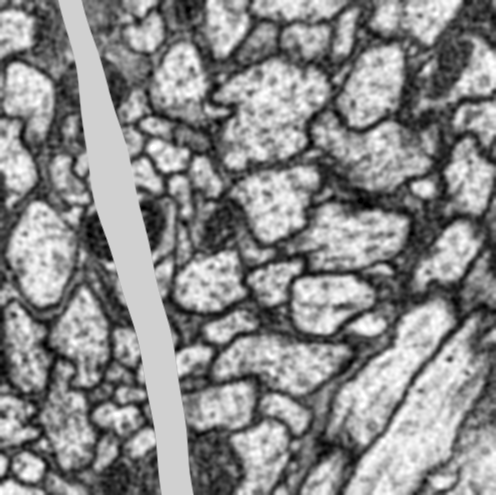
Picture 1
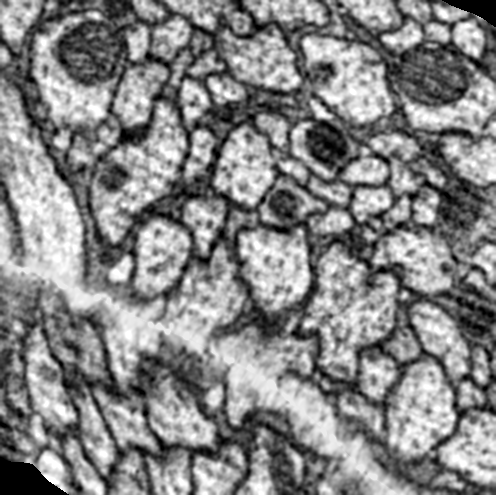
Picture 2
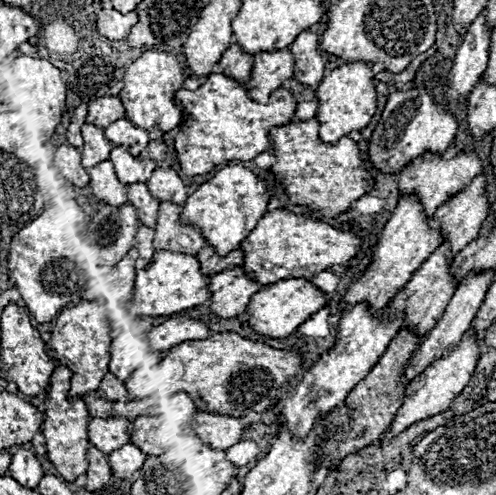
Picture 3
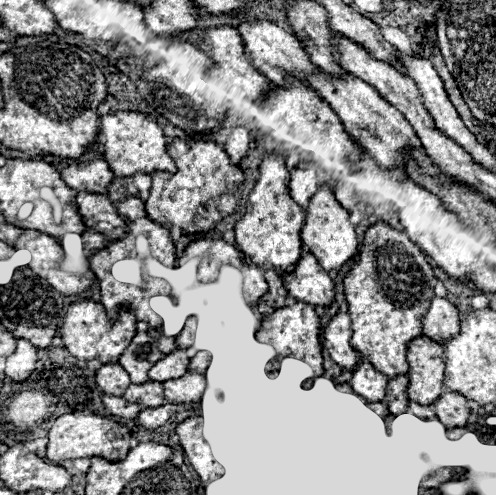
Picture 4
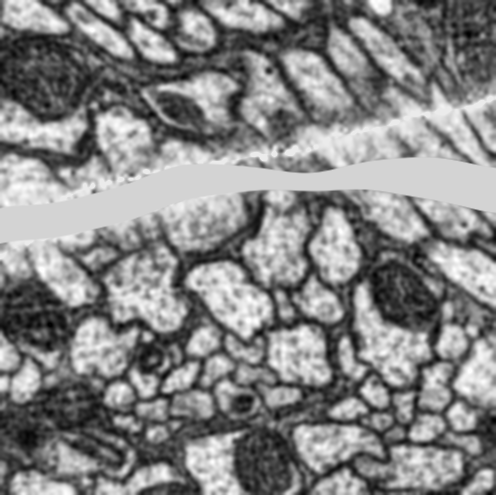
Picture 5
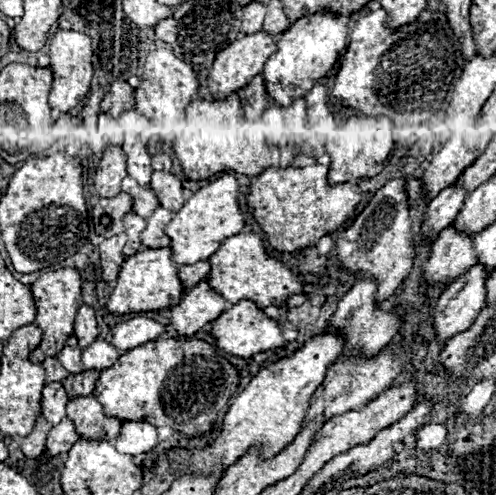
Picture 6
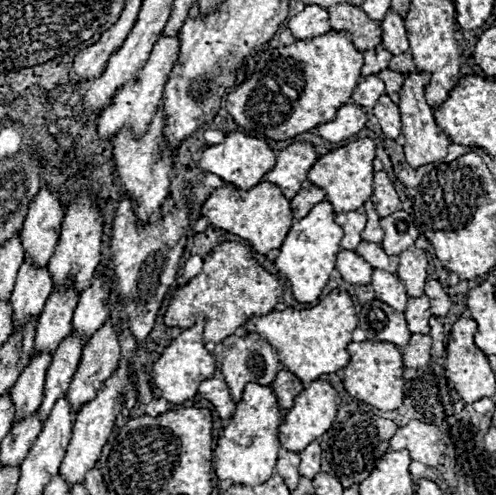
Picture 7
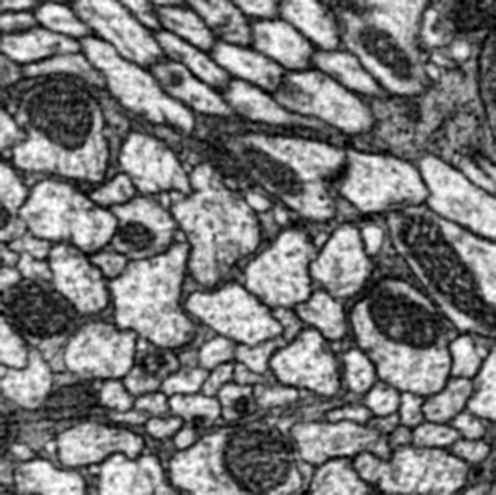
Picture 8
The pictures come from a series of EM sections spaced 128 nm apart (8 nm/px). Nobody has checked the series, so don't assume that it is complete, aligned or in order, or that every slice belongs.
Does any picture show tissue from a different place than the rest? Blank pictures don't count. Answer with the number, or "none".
none

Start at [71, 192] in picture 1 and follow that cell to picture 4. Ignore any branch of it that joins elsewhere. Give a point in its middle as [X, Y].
[151, 418]

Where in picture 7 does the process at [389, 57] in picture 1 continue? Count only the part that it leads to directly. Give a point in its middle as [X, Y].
[179, 369]

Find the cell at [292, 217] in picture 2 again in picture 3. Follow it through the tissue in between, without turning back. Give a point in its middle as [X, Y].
[168, 233]

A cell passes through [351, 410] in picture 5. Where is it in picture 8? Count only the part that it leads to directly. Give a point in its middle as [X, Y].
[358, 413]

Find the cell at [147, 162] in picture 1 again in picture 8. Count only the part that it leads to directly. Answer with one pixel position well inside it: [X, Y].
[200, 412]

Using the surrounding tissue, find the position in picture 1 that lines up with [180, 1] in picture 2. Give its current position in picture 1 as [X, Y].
[72, 440]

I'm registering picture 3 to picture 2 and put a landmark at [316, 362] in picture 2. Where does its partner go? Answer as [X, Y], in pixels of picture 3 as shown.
[303, 114]

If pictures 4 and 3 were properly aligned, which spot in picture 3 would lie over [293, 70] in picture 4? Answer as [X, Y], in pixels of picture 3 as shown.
[423, 270]

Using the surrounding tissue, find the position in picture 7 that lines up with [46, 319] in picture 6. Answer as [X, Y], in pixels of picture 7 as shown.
[425, 116]

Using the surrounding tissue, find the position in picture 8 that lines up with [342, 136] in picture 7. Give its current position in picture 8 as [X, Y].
[339, 362]

